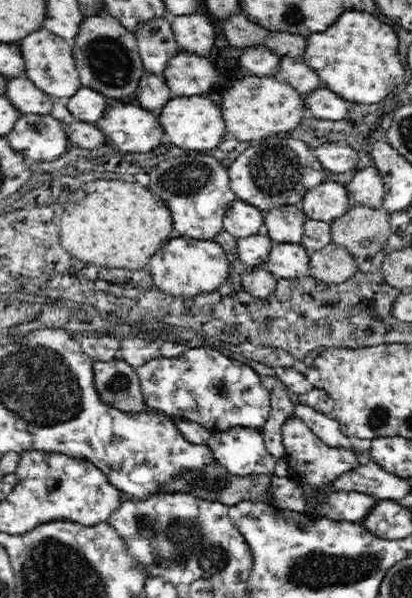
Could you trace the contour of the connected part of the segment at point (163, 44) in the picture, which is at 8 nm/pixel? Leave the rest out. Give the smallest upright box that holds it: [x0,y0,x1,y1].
[133,17,181,75]

